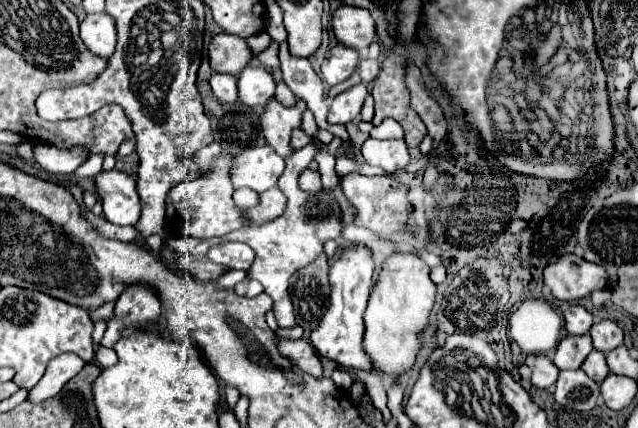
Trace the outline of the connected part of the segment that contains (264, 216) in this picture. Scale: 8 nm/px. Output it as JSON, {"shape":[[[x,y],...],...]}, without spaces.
{"shape":[[[275,186],[275,188],[271,188],[271,190],[263,192],[263,194],[261,194],[261,202],[259,202],[259,206],[247,210],[245,216],[247,216],[251,222],[255,222],[255,224],[263,224],[263,222],[275,220],[277,216],[283,214],[283,210],[285,210],[285,202],[287,202],[287,200],[285,200],[283,192]]]}

